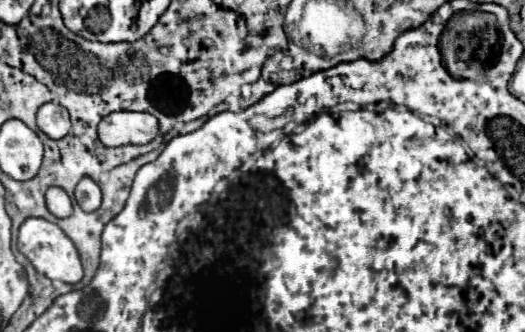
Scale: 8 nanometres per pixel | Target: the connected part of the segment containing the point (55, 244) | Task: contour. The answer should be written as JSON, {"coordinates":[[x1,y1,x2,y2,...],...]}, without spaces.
{"coordinates":[[30,217,28,221,24,221,24,225,20,225,18,251,28,257,28,261,34,265,34,269,38,273,44,273,52,281,78,283,82,279,82,263,80,263,74,243,66,237,66,233,58,225,54,225,46,219]]}

